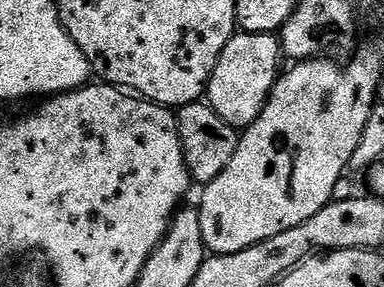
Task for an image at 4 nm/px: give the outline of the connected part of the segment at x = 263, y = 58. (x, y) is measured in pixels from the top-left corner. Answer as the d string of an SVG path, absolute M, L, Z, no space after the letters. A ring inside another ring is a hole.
M237 31L232 41L224 47L206 89L206 103L231 128L243 130L250 127L262 114L276 78L282 71L280 42L267 32Z

